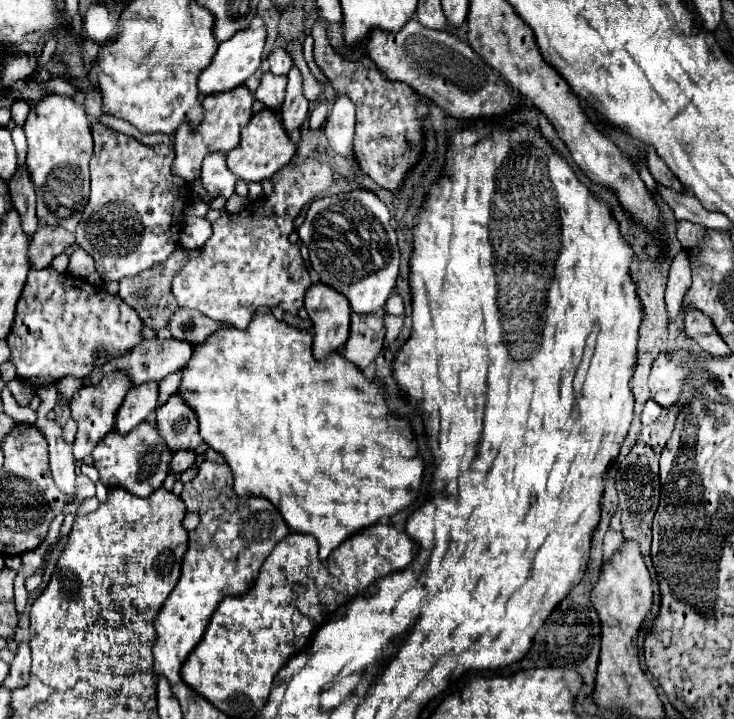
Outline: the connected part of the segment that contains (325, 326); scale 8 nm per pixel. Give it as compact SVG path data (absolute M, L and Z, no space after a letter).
M317 282L305 292L305 308L313 322L313 354L321 360L331 350L339 350L349 336L349 300Z

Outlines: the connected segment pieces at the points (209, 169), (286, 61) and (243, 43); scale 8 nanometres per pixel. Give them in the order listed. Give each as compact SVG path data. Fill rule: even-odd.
M213 152L203 160L201 180L211 196L225 196L225 198L229 198L235 192L237 184L237 176L229 172L223 152Z
M275 48L269 56L269 64L271 64L273 74L287 74L289 68L293 66L293 60L283 48Z
M257 28L257 30L241 30L237 34L233 34L229 40L221 42L211 64L203 70L203 74L199 76L199 90L201 94L213 94L213 92L227 92L233 90L235 86L241 86L249 76L253 76L261 64L261 54L265 48L265 38L267 38L267 30L265 28Z

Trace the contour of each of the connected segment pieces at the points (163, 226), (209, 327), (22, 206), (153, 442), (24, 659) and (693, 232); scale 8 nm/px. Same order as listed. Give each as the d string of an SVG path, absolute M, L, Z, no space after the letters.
M101 122L91 124L95 152L91 158L91 196L85 206L79 230L109 230L109 248L105 244L91 244L87 252L95 260L95 268L103 280L121 280L125 276L137 276L157 264L163 264L171 252L181 244L181 224L187 202L187 184L171 172L175 150L165 144L145 146L133 136L115 132Z
M177 308L169 320L173 338L189 340L193 344L203 344L213 332L221 328L229 328L229 324L217 324L217 320L209 320L207 316L201 316L201 312L193 312L189 308Z
M23 164L17 174L13 174L13 180L7 184L9 194L13 198L15 208L21 214L21 224L27 236L33 236L37 226L39 226L39 218L35 212L35 188L33 188L33 180L29 180L29 172L27 172L27 164Z
M151 420L151 422L139 424L125 436L119 434L117 430L109 432L109 436L105 436L101 444L97 444L97 448L93 450L93 456L95 456L93 464L99 470L101 482L107 488L121 486L139 498L147 498L149 494L153 494L157 488L163 486L163 480L169 474L173 452L165 448L165 440L161 440L161 434L157 432L157 424Z
M21 642L15 650L15 658L11 662L11 670L3 686L9 690L25 686L29 682L29 666L31 666L31 648L29 648L29 642Z
M687 220L677 222L677 238L685 250L691 250L693 246L697 246L703 240L703 236L705 236L705 228Z

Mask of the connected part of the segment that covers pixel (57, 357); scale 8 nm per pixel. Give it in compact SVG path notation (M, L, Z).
M47 266L29 272L7 344L11 348L11 362L17 368L17 376L33 386L41 386L61 380L63 376L89 376L101 354L111 360L141 344L145 340L143 328L137 312L119 296Z

